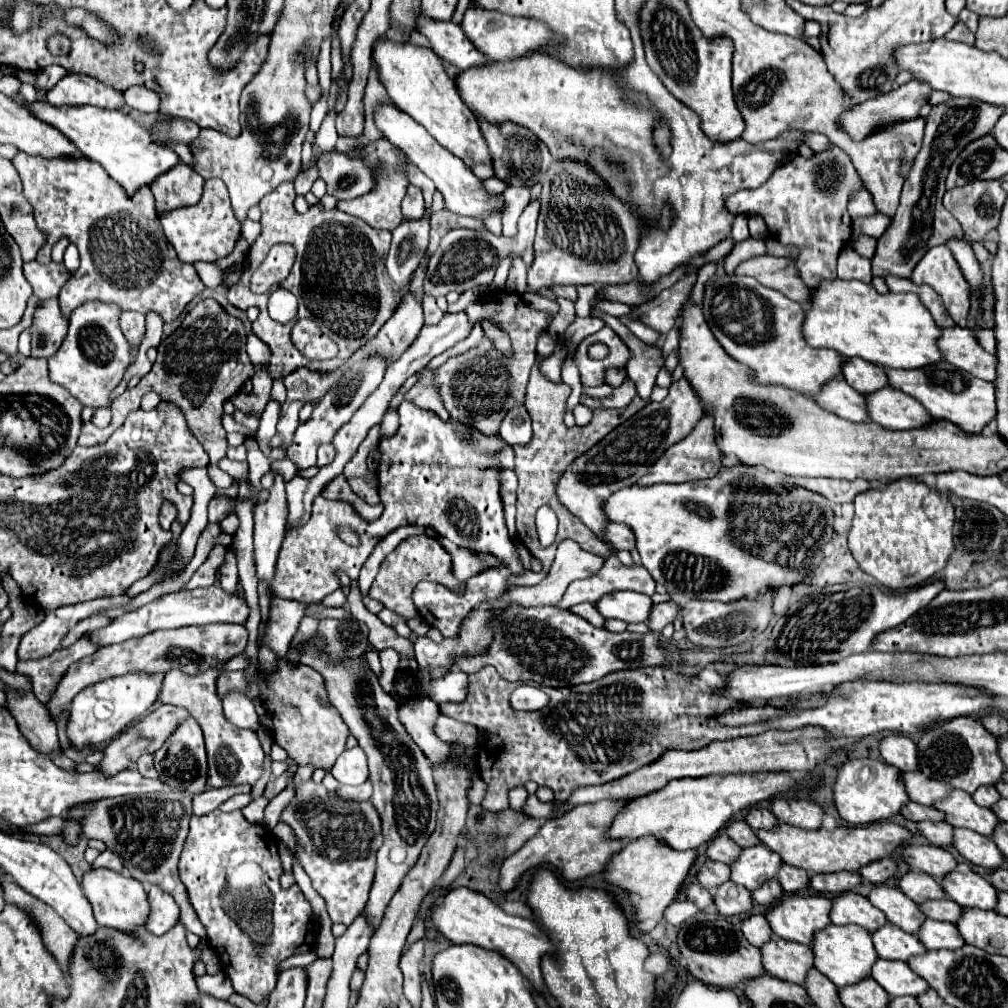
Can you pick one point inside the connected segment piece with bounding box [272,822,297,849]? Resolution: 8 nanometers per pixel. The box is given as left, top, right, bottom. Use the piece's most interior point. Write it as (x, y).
(282, 832)

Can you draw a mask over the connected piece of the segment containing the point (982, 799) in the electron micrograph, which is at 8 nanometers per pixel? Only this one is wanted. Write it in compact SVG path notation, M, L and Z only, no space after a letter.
M981 786L981 788L977 788L973 794L973 800L979 804L979 806L985 806L985 808L991 808L1001 796L997 794L997 790L995 790L995 786Z

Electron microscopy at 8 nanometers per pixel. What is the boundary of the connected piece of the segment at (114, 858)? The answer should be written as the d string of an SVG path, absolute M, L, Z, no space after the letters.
M105 850L101 852L95 862L91 864L91 868L109 868L109 870L115 870L115 872L123 872L123 864L119 860L117 854L113 854L111 850Z

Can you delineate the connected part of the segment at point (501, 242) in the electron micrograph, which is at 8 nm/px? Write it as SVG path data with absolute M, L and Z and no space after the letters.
M533 198L529 202L529 206L523 210L521 218L519 218L519 232L517 238L505 238L505 236L493 236L489 230L469 230L469 228L455 228L451 232L447 232L441 238L439 248L433 252L431 260L429 260L429 268L427 268L427 276L425 276L425 284L423 284L423 292L431 294L431 296L445 296L451 290L463 294L475 286L489 286L493 282L495 270L499 266L499 262L511 254L511 256L519 256L525 258L527 266L533 260L533 238L535 238L535 224L537 224L537 214L539 214L539 198Z

